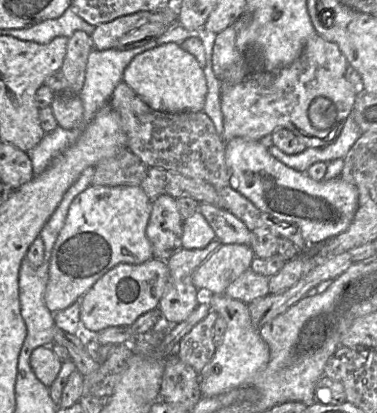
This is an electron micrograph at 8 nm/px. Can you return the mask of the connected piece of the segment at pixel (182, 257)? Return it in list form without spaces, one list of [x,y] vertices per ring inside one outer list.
[[[215,239],[202,249],[180,248],[166,261],[170,275],[158,309],[171,325],[187,319],[197,307],[198,289],[192,282],[192,274],[220,245]]]

